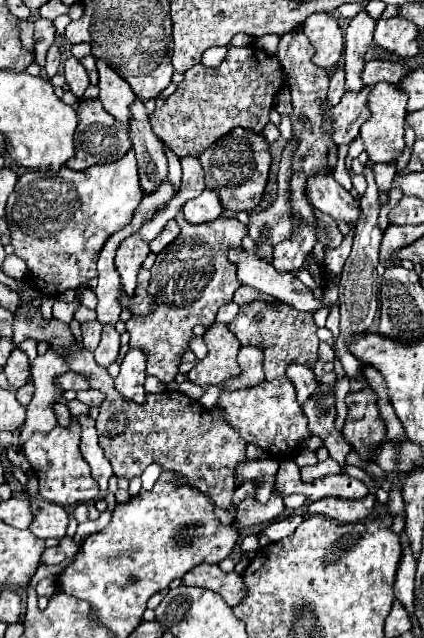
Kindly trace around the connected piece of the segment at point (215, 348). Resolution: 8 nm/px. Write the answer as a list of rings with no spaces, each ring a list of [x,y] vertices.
[[[210,325],[204,335],[208,355],[206,359],[198,361],[198,365],[188,373],[190,381],[204,387],[204,385],[216,385],[226,379],[238,377],[240,367],[236,363],[236,355],[240,349],[238,339],[230,333],[226,325]]]

